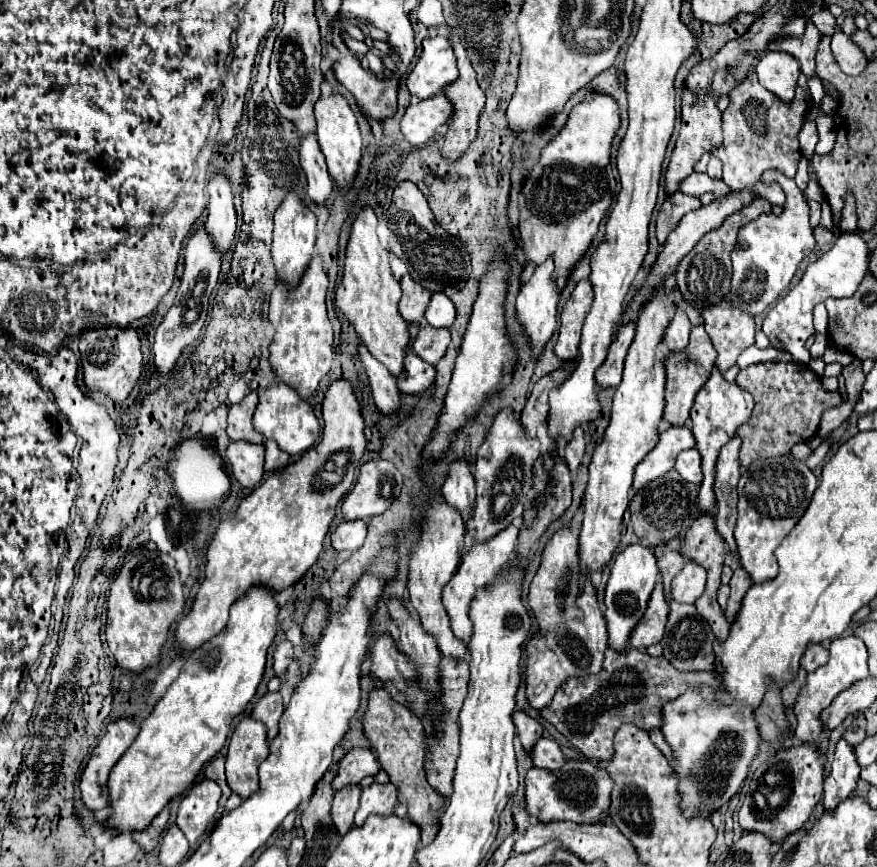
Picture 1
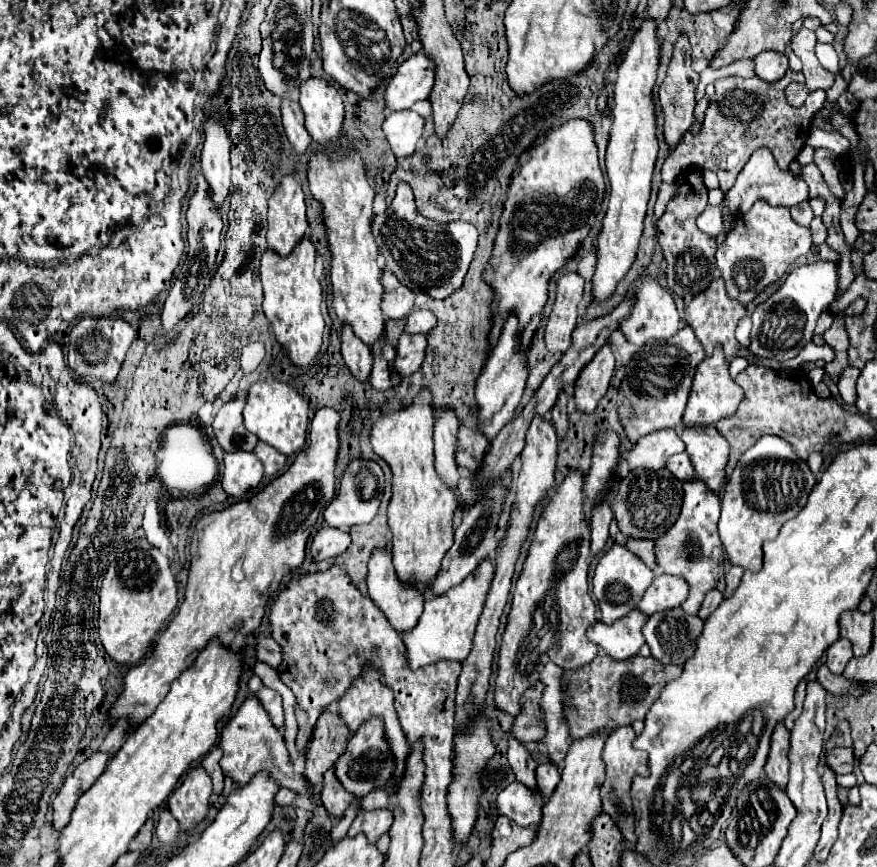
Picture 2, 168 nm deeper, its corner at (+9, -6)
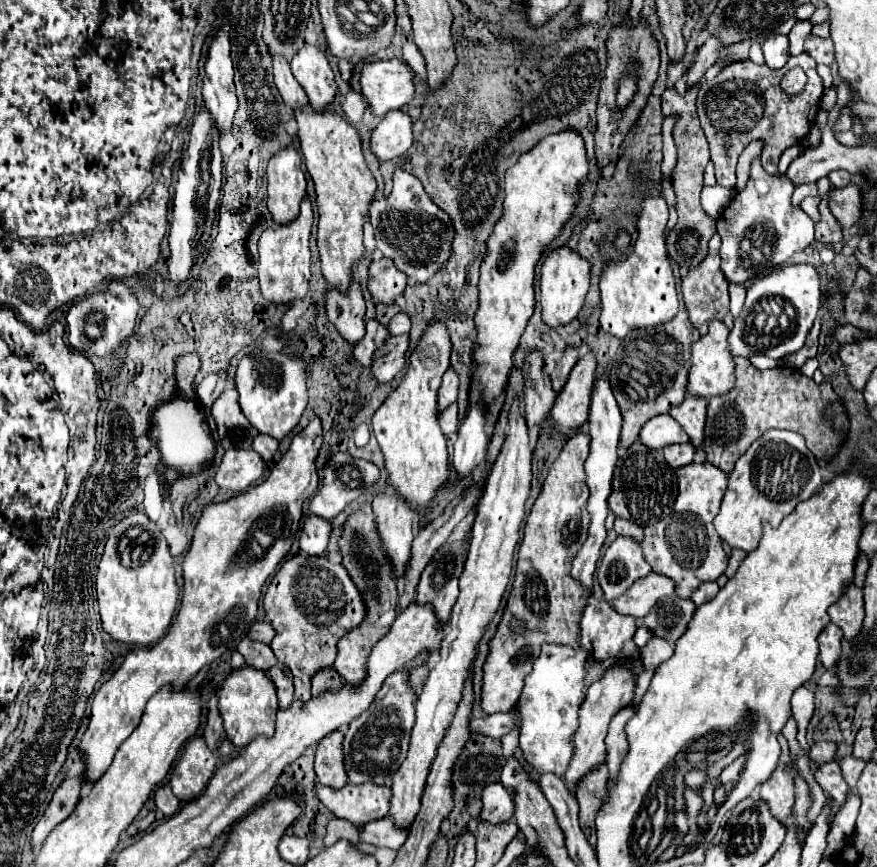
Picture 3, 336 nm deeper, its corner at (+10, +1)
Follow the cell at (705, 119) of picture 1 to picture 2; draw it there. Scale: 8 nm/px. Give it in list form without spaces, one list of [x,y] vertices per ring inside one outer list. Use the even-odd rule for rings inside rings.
[[[681,35],[675,45],[673,61],[667,69],[667,77],[665,77],[663,85],[659,87],[659,99],[661,99],[661,107],[663,107],[663,117],[665,117],[665,141],[667,141],[669,149],[675,149],[681,143],[681,139],[685,137],[685,133],[693,133],[697,83],[699,83],[699,75],[691,67],[691,47],[689,47],[687,37]]]

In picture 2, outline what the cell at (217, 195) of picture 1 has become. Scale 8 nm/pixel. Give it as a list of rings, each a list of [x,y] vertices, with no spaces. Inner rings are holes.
[[[219,119],[205,123],[205,143],[201,151],[201,173],[211,189],[211,203],[221,211],[223,201],[231,189],[231,165],[229,165],[231,141],[227,129]]]

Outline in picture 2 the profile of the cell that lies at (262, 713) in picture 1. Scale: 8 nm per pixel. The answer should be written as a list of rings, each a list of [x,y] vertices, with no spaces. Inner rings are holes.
[[[261,687],[255,697],[259,699],[259,703],[263,705],[263,709],[267,709],[267,715],[271,717],[273,725],[277,729],[281,729],[283,733],[283,707],[281,707],[281,695],[269,687]]]

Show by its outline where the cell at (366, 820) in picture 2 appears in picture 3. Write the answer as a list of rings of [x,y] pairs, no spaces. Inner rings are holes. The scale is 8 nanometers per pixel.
[[[390,816],[382,820],[374,820],[364,824],[364,830],[360,832],[360,840],[374,846],[386,846],[390,850],[398,850],[402,844],[398,844],[400,834],[408,834],[408,828],[394,826],[394,820]]]

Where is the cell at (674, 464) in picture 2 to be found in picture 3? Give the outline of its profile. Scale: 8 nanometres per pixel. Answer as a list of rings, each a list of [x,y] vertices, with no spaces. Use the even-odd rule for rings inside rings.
[[[670,444],[670,446],[662,448],[662,452],[664,452],[666,462],[668,462],[672,468],[686,466],[686,464],[690,464],[692,458],[694,458],[694,446],[692,446],[692,444]]]

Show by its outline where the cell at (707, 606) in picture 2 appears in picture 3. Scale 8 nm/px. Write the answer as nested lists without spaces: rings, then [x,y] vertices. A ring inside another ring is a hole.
[[[706,582],[706,584],[702,584],[702,586],[698,586],[698,590],[690,596],[690,600],[696,604],[696,606],[702,606],[704,602],[708,602],[708,600],[712,600],[716,594],[718,594],[718,584],[716,582]]]

